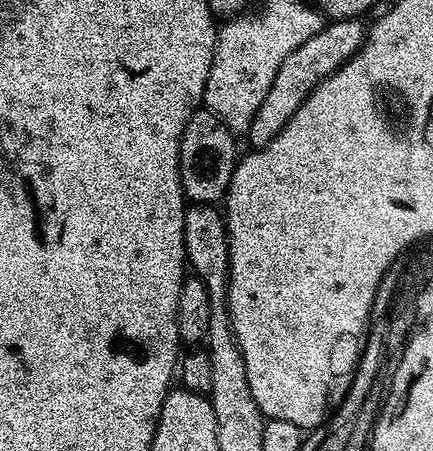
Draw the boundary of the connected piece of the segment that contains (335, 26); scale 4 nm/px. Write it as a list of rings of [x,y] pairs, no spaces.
[[[360,18],[356,19],[338,19],[336,21],[326,22],[325,27],[319,33],[315,33],[315,37],[311,37],[311,41],[303,41],[303,45],[299,45],[299,49],[295,49],[291,53],[287,53],[283,65],[279,65],[279,69],[275,73],[275,81],[271,81],[271,89],[267,89],[267,97],[263,97],[263,105],[259,105],[257,116],[251,121],[247,132],[247,138],[253,142],[252,146],[258,148],[269,143],[277,136],[287,125],[287,121],[297,112],[299,105],[314,91],[321,82],[333,71],[337,71],[341,66],[361,48],[361,44],[365,42],[367,34],[366,24],[361,24]]]

